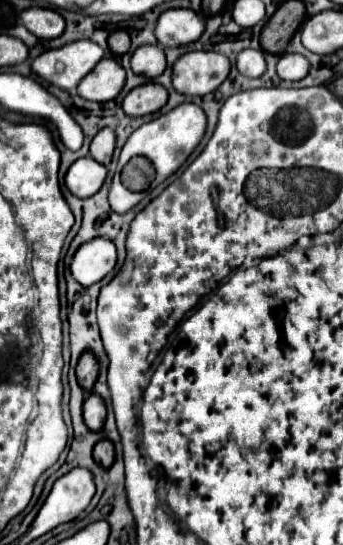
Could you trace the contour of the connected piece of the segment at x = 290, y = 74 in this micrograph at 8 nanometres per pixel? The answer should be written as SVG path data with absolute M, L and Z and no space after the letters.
M283 54L277 62L277 74L281 80L301 80L309 72L309 62L301 54Z

